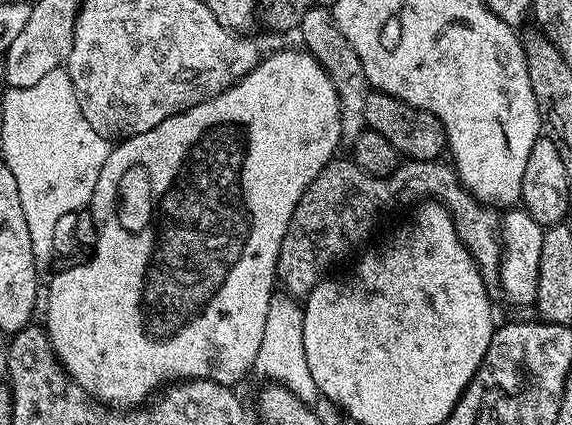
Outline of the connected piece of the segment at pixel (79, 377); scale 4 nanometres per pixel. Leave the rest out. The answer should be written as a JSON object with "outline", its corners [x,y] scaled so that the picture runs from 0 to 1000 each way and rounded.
{"outline":[[[535,113],[523,115],[495,115],[490,125],[481,125],[476,134],[462,132],[451,153],[442,158],[442,167],[435,167],[435,176],[428,176],[425,188],[414,193],[407,205],[400,205],[393,216],[381,219],[376,228],[367,228],[364,238],[344,242],[337,252],[330,252],[322,266],[306,266],[295,280],[288,280],[281,289],[274,289],[274,299],[267,299],[260,308],[253,308],[238,322],[220,325],[199,344],[191,365],[191,374],[184,374],[184,384],[177,393],[177,412],[170,412],[170,440],[159,461],[156,499],[163,506],[166,532],[170,534],[170,572],[163,593],[150,607],[147,624],[131,624],[126,633],[117,633],[112,642],[103,642],[89,661],[89,673],[80,673],[79,708],[82,699],[82,755],[79,753],[79,772],[82,791],[89,798],[89,812],[96,819],[96,831],[103,838],[103,852],[110,866],[117,871],[117,880],[131,894],[138,908],[147,915],[154,929],[166,936],[168,944],[189,958],[243,958],[252,951],[283,908],[287,901],[304,899],[308,892],[346,892],[350,896],[378,896],[388,906],[416,908],[416,896],[434,875],[444,871],[446,847],[449,845],[449,826],[456,826],[456,798],[463,788],[463,751],[470,751],[470,713],[484,680],[484,609],[491,591],[491,562],[498,562],[498,544],[505,534],[505,515],[512,515],[512,496],[519,487],[519,478],[526,468],[526,459],[533,459],[533,449],[540,440],[540,431],[547,431],[547,421],[554,421],[554,412],[566,398],[579,376],[587,367],[586,348],[596,341],[600,332],[596,308],[596,242],[591,238],[589,205],[584,202],[582,186],[565,162],[561,148]]]}

